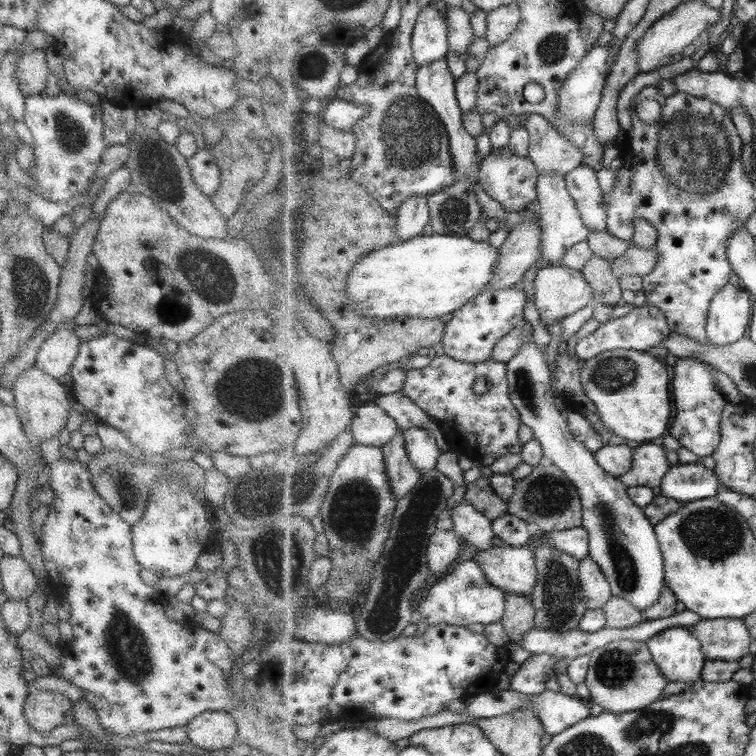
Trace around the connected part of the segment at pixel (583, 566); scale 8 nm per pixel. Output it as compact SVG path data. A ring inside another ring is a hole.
M590 557L580 562L580 576L587 608L603 608L613 597L612 588L603 570Z

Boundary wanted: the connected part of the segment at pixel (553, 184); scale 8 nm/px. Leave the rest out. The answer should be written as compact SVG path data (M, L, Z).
M541 174L538 190L539 213L542 223L541 262L543 265L557 265L571 247L579 242L587 241L592 233L585 226L575 199L567 188L566 175Z

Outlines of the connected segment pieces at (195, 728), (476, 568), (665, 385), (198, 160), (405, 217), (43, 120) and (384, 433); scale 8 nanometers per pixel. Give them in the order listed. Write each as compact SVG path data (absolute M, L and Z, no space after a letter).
M223 710L197 714L185 726L187 740L208 751L231 747L238 740L235 719Z
M471 559L459 561L451 572L432 581L430 586L419 593L417 610L429 627L443 624L464 627L469 624L489 625L505 616L506 602L506 592L496 587L482 567Z
M618 349L584 361L581 370L583 388L597 405L610 434L633 445L658 442L659 436L667 435L674 398L671 398L671 376L663 360L657 360L651 353Z
M207 147L193 153L186 161L191 169L193 183L207 196L215 194L215 190L219 188L220 172L214 156L207 150Z
M415 196L405 201L399 210L395 235L400 242L409 241L424 235L430 224L430 208L428 196Z
M61 92L53 97L45 93L25 96L23 103L22 120L32 134L34 154L33 166L25 171L31 175L28 188L49 202L67 202L90 186L89 180L108 147L101 135L102 109Z
M375 401L360 406L355 414L356 418L351 425L351 430L356 442L362 446L383 448L389 445L401 430L396 420Z

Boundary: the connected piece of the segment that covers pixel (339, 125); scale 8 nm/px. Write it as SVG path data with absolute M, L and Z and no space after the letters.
M333 97L333 101L322 110L321 115L327 125L333 126L337 130L352 130L367 112L369 112L367 105L359 106L353 102Z

